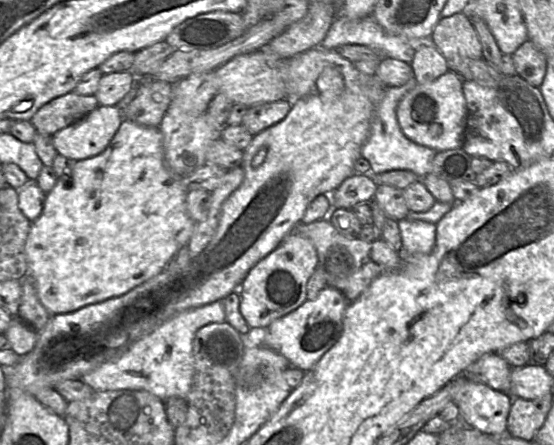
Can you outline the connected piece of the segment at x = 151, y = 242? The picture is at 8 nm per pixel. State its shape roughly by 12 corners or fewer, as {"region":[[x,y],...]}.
{"region":[[123,119],[26,240],[52,315],[164,271],[197,224],[159,128]]}

